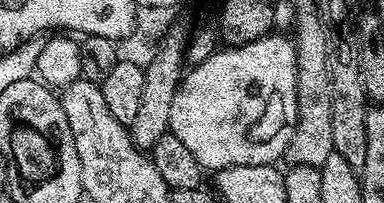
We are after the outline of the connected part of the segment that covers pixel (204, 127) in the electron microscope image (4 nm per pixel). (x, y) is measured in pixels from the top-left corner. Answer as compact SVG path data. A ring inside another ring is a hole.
M271 33L239 47L223 46L202 63L193 64L172 97L169 134L180 137L192 157L210 173L232 165L274 165L285 156L288 141L292 141L297 112L294 41L285 34Z

